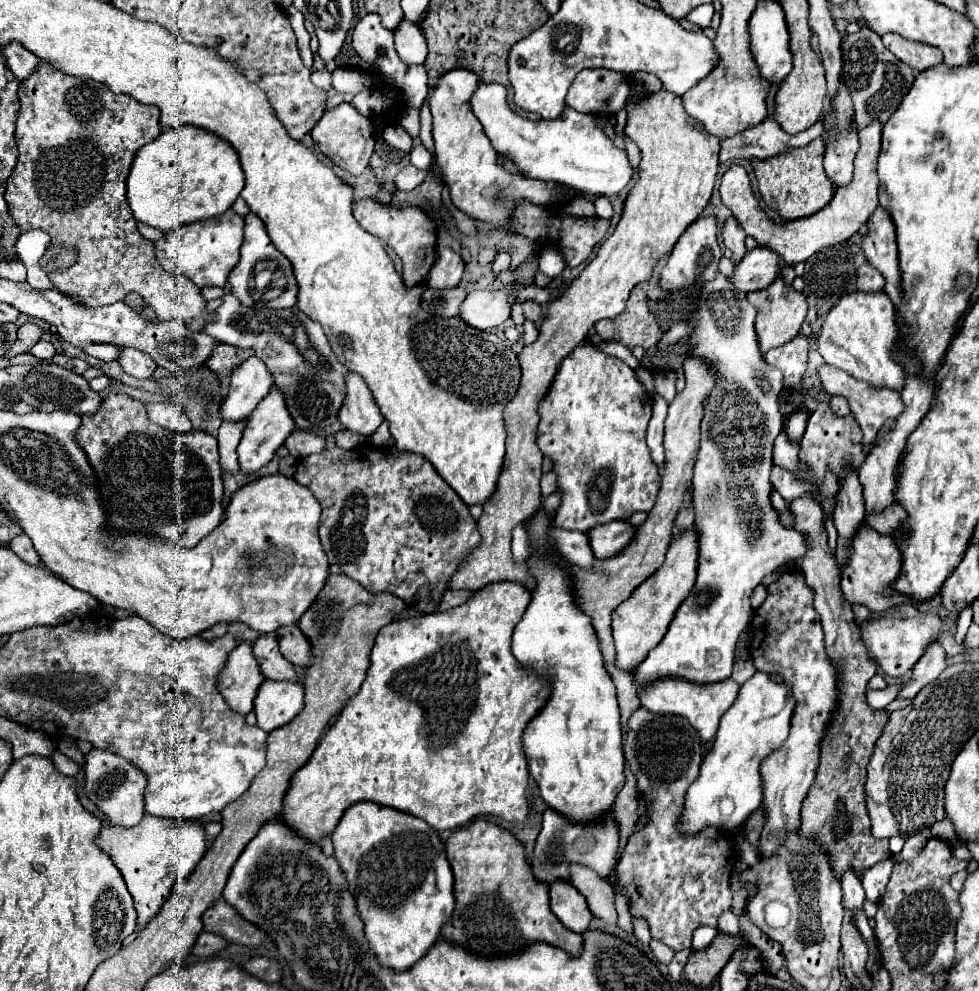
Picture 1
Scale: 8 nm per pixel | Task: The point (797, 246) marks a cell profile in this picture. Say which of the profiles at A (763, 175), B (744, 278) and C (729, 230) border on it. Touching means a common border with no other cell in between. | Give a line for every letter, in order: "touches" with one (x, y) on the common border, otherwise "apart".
A: touches (815, 212)
B: touches (768, 247)
C: touches (739, 224)

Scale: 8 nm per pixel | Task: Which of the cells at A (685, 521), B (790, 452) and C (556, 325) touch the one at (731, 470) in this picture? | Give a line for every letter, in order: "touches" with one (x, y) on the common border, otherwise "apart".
A: touches (692, 506)
B: touches (773, 446)
C: touches (682, 234)

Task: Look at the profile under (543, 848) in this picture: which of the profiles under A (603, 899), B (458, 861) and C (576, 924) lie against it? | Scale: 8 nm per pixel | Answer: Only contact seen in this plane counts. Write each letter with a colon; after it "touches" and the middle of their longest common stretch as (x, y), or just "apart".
A: touches (586, 866)
B: touches (535, 876)
C: touches (559, 878)

